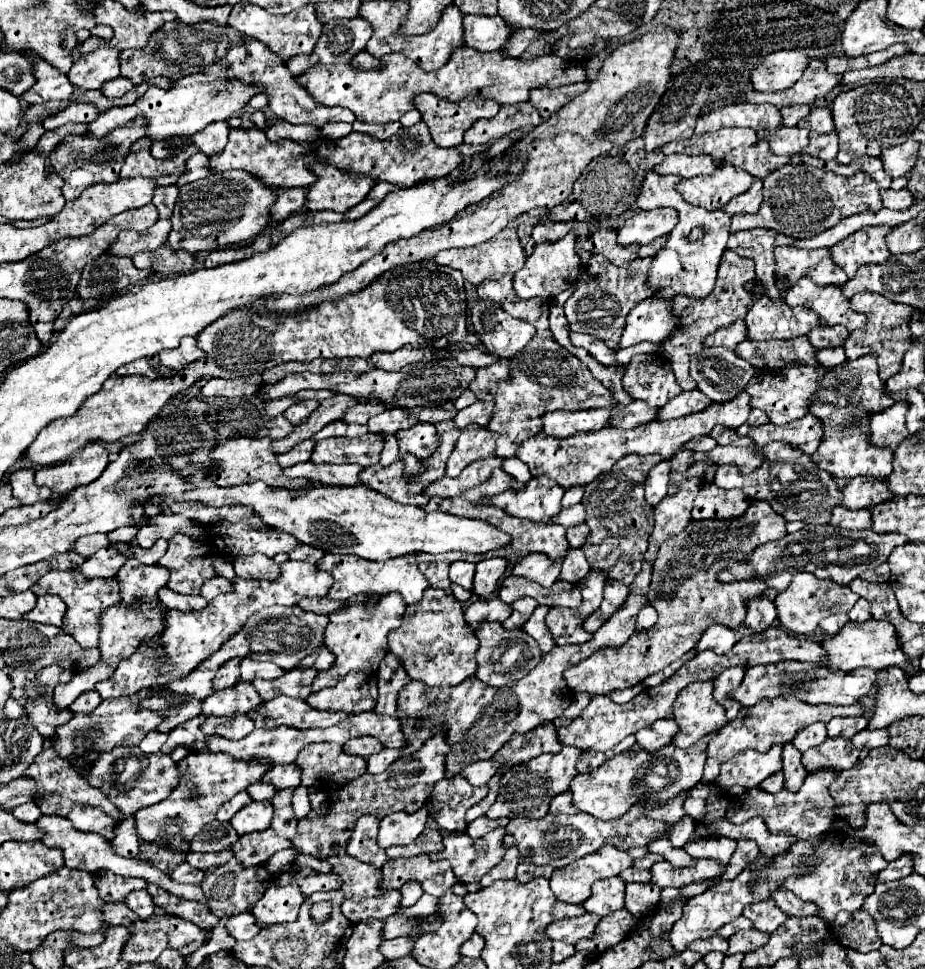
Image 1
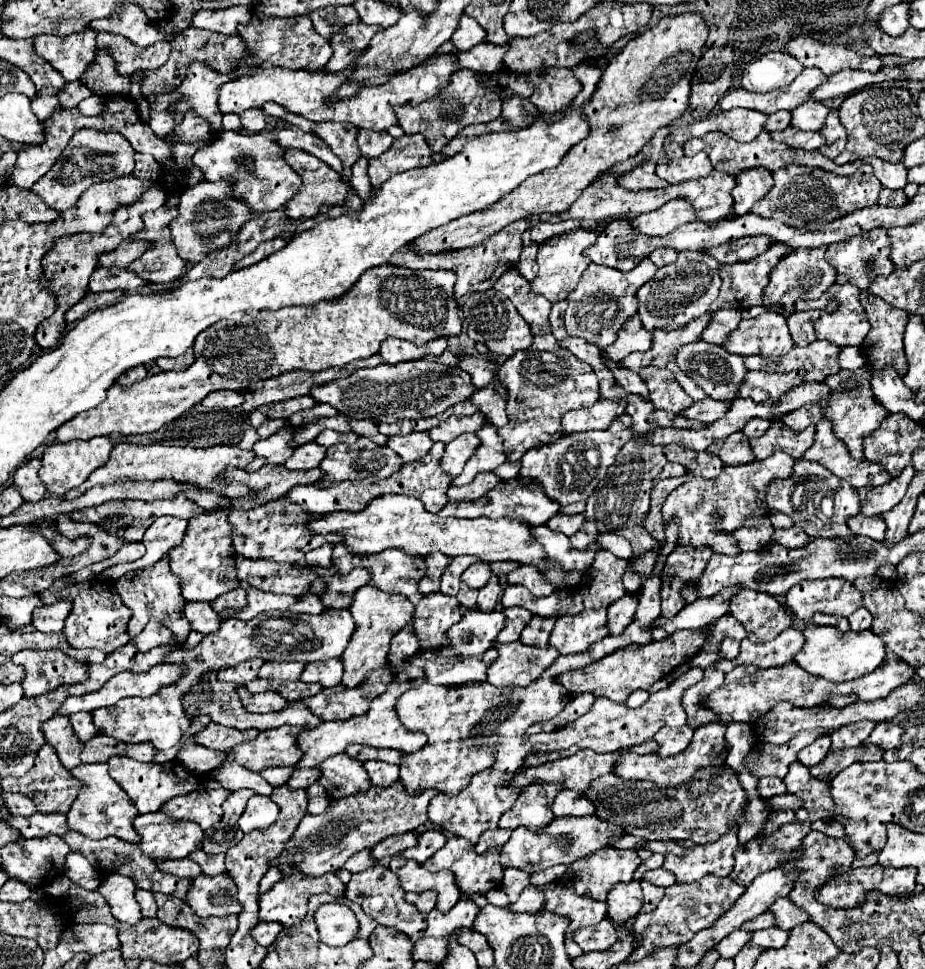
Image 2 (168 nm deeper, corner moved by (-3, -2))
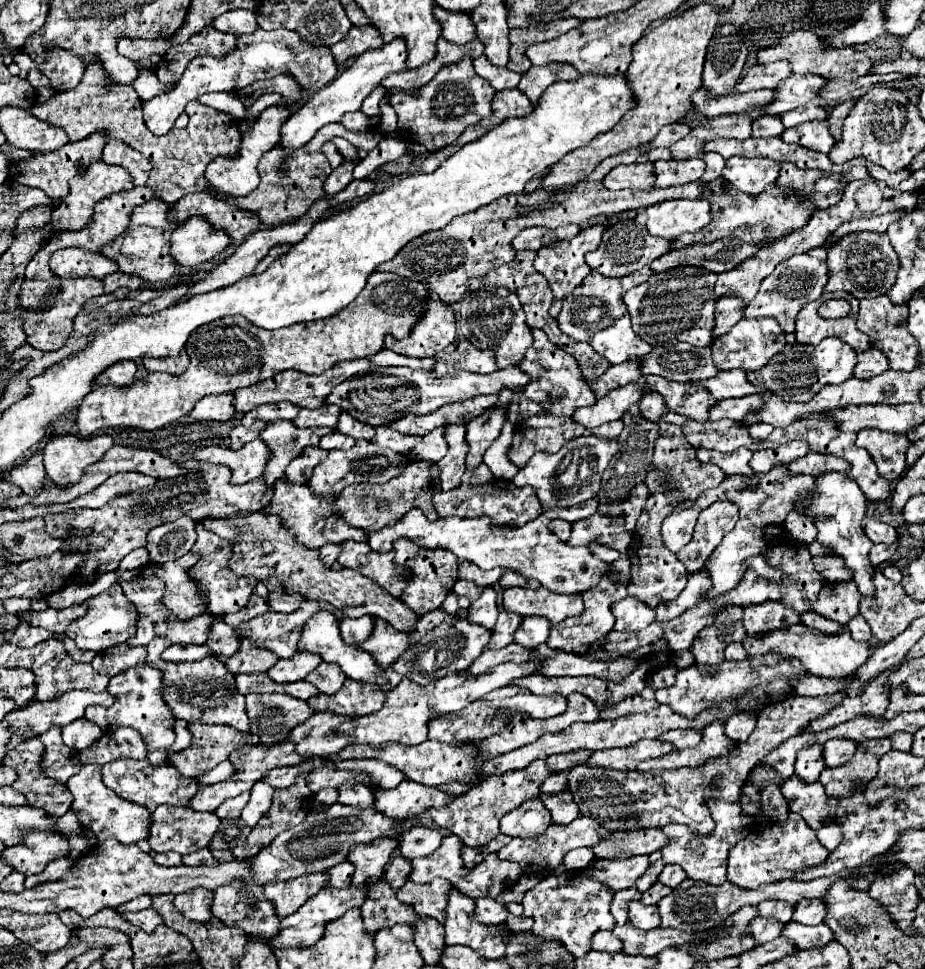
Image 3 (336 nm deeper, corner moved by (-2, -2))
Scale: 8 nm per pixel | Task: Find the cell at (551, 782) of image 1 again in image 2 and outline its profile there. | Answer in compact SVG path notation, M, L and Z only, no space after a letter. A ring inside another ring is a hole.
M560 784L526 786L522 796L516 798L514 806L504 812L498 826L512 828L512 830L518 826L524 826L534 832L546 828L546 824L550 824L550 820L554 818L554 814L550 812L550 804L554 802L560 790L562 790Z

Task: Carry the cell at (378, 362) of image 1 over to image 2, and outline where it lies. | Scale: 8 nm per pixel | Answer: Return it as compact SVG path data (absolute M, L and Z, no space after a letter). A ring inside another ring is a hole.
M384 340L382 348L380 348L380 356L384 358L384 362L388 364L398 364L398 362L406 362L406 360L420 360L424 356L434 354L438 340L432 340L424 346L416 346L414 342L404 342L404 340Z

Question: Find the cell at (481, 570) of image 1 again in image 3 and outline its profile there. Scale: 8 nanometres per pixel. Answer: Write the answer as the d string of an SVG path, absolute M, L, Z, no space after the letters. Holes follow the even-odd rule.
M487 586L483 590L483 594L469 606L469 620L473 620L475 624L481 624L485 628L493 628L493 624L497 622L497 594L491 586Z

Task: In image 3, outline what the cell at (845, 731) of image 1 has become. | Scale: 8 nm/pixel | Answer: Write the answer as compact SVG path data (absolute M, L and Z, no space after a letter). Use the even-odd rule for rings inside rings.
M833 738L833 740L829 740L823 748L825 748L825 752L823 752L823 756L825 756L825 764L831 766L831 768L835 768L835 766L845 764L845 762L853 756L857 744L855 744L853 740Z

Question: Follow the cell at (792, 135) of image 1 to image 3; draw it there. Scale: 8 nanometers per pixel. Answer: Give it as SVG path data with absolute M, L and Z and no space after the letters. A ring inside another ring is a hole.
M805 122L805 124L799 124L799 126L793 126L793 128L787 128L781 138L785 142L791 142L791 144L801 144L805 148L813 148L817 152L829 152L835 144L833 136L829 134L827 130L827 124L825 122Z

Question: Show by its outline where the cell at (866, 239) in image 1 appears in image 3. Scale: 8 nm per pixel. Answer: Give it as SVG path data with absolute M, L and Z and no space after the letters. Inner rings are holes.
M853 232L843 236L833 248L829 248L827 256L827 266L829 266L829 282L825 286L827 292L843 290L853 294L855 298L873 298L887 294L891 286L895 284L897 270L899 270L899 260L889 244L887 234L879 232Z

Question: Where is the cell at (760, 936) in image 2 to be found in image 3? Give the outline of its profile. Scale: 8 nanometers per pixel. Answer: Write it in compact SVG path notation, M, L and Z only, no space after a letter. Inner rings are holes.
M787 922L781 932L783 938L789 938L795 942L797 948L817 948L831 942L835 936L827 924L817 926L801 926L797 922Z

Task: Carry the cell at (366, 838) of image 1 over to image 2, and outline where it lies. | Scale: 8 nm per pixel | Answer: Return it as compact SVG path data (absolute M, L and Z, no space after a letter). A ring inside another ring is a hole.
M366 850L366 852L358 852L358 854L354 854L354 856L350 856L348 860L346 860L346 864L344 864L344 868L348 870L348 872L352 872L352 874L356 874L356 872L362 872L362 870L366 870L366 868L370 868L372 864L376 864L372 858L370 858L370 850Z

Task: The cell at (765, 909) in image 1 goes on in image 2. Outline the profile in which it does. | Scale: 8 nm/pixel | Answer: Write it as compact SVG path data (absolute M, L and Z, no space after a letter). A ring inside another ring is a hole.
M778 898L770 906L770 912L774 912L774 916L776 916L776 926L784 928L784 930L792 930L794 926L810 920L806 916L806 912L802 912L800 908L794 908L794 902L790 902L788 898Z

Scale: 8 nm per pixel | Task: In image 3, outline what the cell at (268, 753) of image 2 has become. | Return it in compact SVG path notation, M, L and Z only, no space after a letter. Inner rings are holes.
M317 712L309 720L293 728L283 742L293 742L295 752L303 758L337 754L341 748L349 746L339 736L333 736L333 728L337 728L341 720L349 720L349 718L331 712Z

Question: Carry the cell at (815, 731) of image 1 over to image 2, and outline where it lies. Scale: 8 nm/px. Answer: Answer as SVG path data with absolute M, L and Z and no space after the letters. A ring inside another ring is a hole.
M822 736L820 740L812 742L812 744L806 746L804 750L800 750L798 762L804 764L804 766L808 766L808 768L812 768L812 766L820 764L820 762L826 758L828 752L830 752L830 736Z

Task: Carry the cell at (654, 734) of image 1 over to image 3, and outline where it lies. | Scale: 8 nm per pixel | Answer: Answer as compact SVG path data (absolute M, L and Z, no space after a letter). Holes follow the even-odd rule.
M667 730L661 734L659 740L671 742L677 750L683 750L683 748L697 746L701 740L701 732L699 730Z

